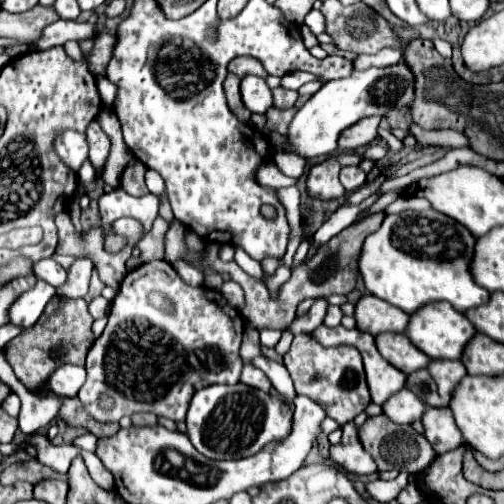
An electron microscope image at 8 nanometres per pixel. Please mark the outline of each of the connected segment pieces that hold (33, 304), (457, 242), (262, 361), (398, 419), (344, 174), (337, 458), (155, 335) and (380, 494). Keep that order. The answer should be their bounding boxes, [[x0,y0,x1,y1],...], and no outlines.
[[9,281,55,327],[359,211,491,313],[253,357,297,401],[383,389,427,423],[339,167,367,191],[329,421,377,475],[77,261,243,423],[367,471,411,503]]

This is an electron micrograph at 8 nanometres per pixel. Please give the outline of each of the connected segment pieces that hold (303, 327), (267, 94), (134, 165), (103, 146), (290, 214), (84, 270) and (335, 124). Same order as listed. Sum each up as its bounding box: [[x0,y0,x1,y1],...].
[[289,299,329,335],[241,75,273,113],[121,158,147,197],[87,121,111,173],[277,187,301,265],[57,258,93,299],[289,61,415,159]]

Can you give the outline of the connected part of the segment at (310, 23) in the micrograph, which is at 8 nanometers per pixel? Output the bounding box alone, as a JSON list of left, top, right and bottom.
[305,11,325,35]

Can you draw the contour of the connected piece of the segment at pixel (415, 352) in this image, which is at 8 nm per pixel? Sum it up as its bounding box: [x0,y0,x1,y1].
[375,333,429,375]

